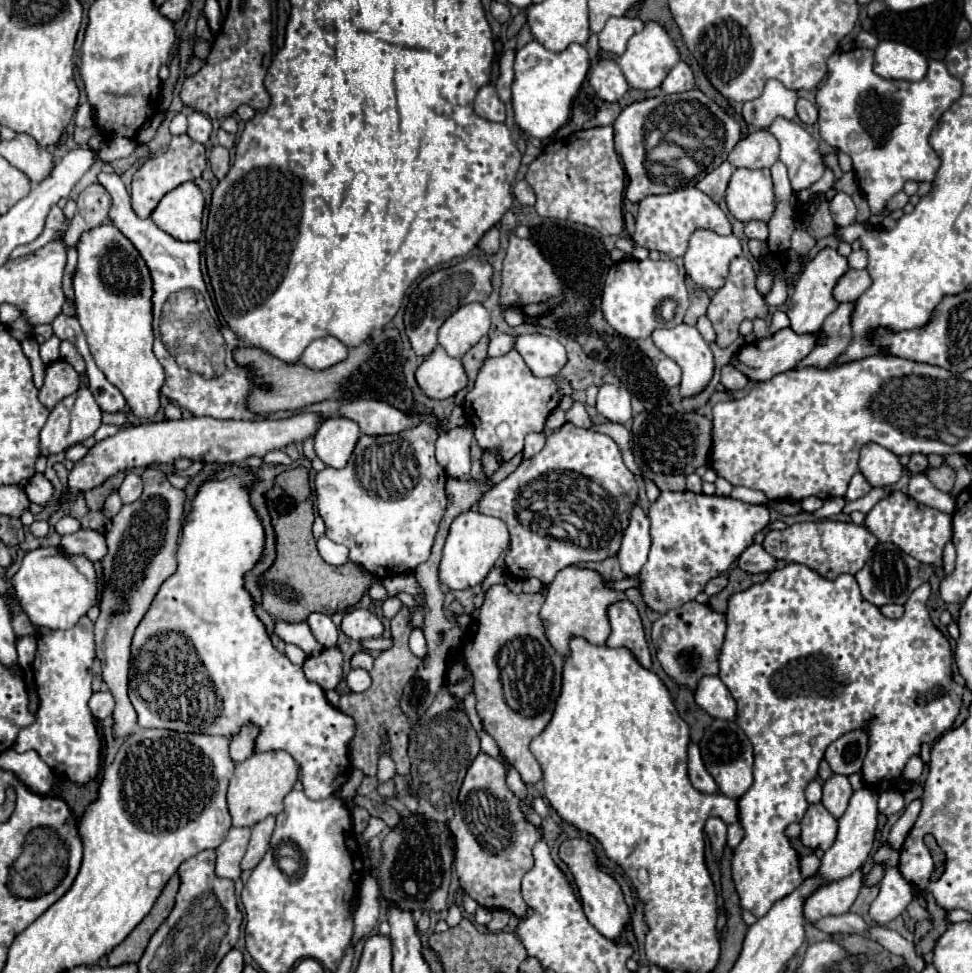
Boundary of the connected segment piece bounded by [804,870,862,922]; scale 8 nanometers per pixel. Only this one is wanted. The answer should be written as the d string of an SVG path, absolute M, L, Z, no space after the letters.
M856 870L852 876L824 884L804 902L804 916L808 922L818 922L826 916L840 916L850 912L862 884L862 872Z

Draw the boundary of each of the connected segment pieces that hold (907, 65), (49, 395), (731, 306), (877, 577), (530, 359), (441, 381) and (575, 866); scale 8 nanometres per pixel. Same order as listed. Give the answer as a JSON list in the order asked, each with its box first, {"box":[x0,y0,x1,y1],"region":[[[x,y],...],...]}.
[{"box":[874,40,928,80],"region":[[[882,40],[874,50],[874,72],[882,78],[920,80],[924,78],[926,70],[928,60],[902,42]]]},{"box":[38,360,80,410],"region":[[[54,360],[46,366],[46,378],[38,398],[48,410],[52,410],[62,398],[74,394],[78,388],[80,374],[66,360]]]},{"box":[708,256,768,348],"region":[[[742,256],[734,258],[732,264],[730,264],[730,274],[726,278],[726,284],[714,294],[714,298],[712,298],[710,306],[708,306],[708,318],[710,318],[710,322],[712,322],[712,326],[714,326],[716,334],[718,334],[716,344],[722,346],[722,348],[730,346],[736,340],[738,326],[740,326],[740,322],[744,318],[754,320],[756,316],[764,318],[766,314],[768,314],[766,300],[764,300],[764,296],[760,296],[760,292],[756,288],[756,270],[752,268],[750,260],[746,260]]]},{"box":[856,544,934,608],"region":[[[876,544],[864,568],[856,574],[856,580],[862,596],[880,608],[884,604],[904,604],[920,584],[928,582],[934,568],[934,564],[920,564],[916,558],[904,554],[900,548],[896,548],[896,544]]]},{"box":[514,334,566,378],"region":[[[540,334],[518,336],[514,348],[520,352],[528,368],[540,378],[556,376],[562,364],[566,362],[564,346],[548,336],[540,336]]]},{"box":[416,346,468,398],"region":[[[436,346],[418,366],[416,382],[428,398],[450,398],[468,384],[468,378],[460,360],[448,356],[442,346]]]},{"box":[558,838,630,940],"region":[[[584,838],[564,840],[560,844],[558,854],[560,854],[560,860],[570,868],[570,872],[574,876],[574,882],[578,886],[584,914],[586,914],[588,922],[608,940],[616,940],[624,932],[624,926],[630,922],[630,912],[628,912],[628,906],[624,902],[624,894],[622,894],[620,884],[600,868],[600,858],[596,856],[592,844]]]}]

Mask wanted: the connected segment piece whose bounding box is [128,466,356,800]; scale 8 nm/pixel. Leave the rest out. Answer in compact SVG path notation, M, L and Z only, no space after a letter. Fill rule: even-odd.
M234 466L218 472L214 480L200 486L192 502L190 520L182 528L178 570L160 586L132 640L130 700L138 712L138 726L142 728L236 736L244 724L256 724L256 728L260 728L260 736L256 736L256 754L270 750L292 754L302 770L304 794L312 800L324 800L340 790L352 774L348 748L356 732L354 720L332 706L324 690L318 684L308 682L302 668L292 664L272 646L264 624L254 614L242 576L260 560L264 528L248 502L250 482L252 476L248 470ZM148 640L160 640L162 648L154 652L152 646L148 646Z

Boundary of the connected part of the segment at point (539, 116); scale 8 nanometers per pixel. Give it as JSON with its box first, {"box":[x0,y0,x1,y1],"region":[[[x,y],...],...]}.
{"box":[512,40,590,140],"region":[[[530,40],[516,52],[512,106],[516,124],[530,136],[542,140],[562,128],[570,118],[570,108],[590,68],[588,52],[582,44],[570,44],[564,52],[552,52],[538,40]]]}

